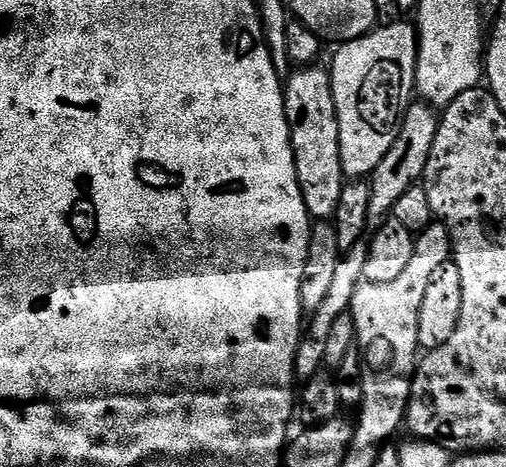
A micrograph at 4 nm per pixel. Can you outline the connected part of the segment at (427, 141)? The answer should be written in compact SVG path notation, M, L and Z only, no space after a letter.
M411 103L405 108L401 120L401 130L391 143L391 151L383 155L383 163L371 174L369 187L369 216L373 219L385 219L392 214L395 203L410 187L418 184L424 178L427 159L431 159L431 146L435 144L439 113L427 103Z

